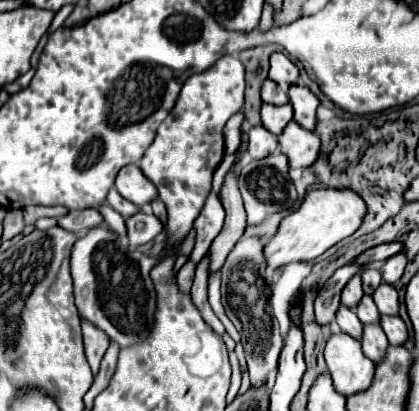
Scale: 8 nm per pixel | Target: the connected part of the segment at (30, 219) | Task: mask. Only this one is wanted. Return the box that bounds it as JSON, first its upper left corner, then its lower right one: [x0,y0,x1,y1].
[24,207,68,225]

